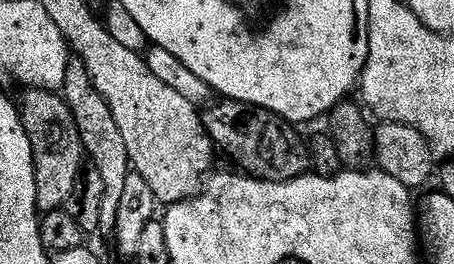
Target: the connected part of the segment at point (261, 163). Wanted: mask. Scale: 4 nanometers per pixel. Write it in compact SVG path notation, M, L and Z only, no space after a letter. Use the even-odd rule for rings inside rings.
M221 98L220 103L213 102L211 106L203 112L204 128L212 139L217 152L225 151L230 158L236 159L236 163L243 174L254 179L265 179L271 183L289 183L290 180L298 178L300 175L307 175L310 171L310 156L308 153L308 143L300 140L300 135L295 126L286 122L281 115L275 115L272 111L267 111L254 105L239 103L233 99Z

